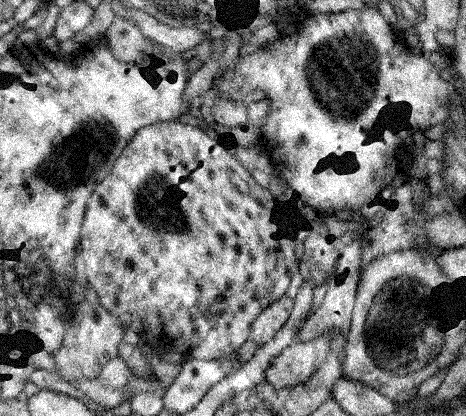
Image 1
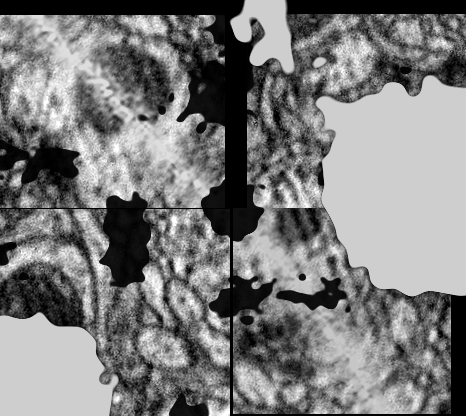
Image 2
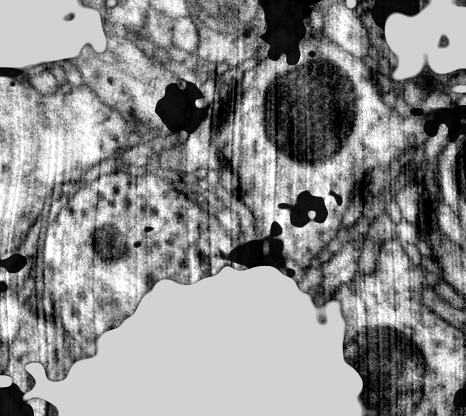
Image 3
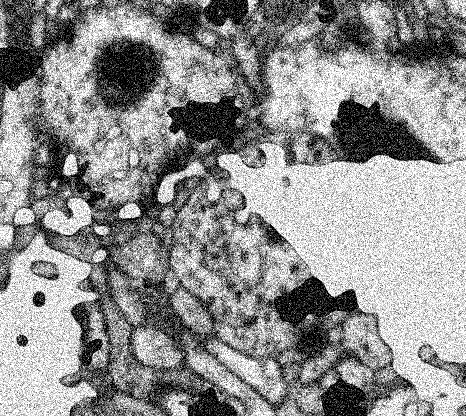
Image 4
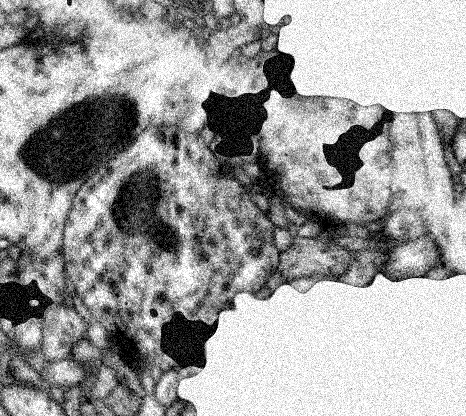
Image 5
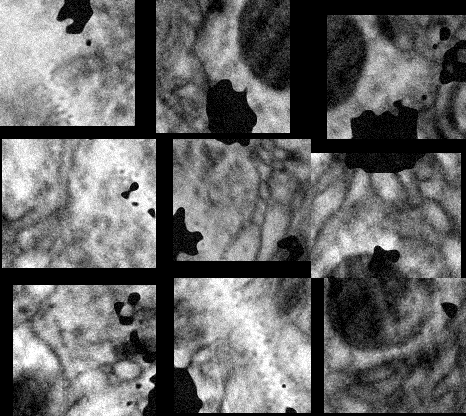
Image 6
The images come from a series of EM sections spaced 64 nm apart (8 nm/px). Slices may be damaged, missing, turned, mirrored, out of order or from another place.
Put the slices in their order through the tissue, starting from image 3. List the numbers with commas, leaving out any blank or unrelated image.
3, 6, 2, 1, 4, 5

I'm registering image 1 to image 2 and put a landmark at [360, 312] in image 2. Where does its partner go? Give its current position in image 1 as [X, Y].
[89, 306]

